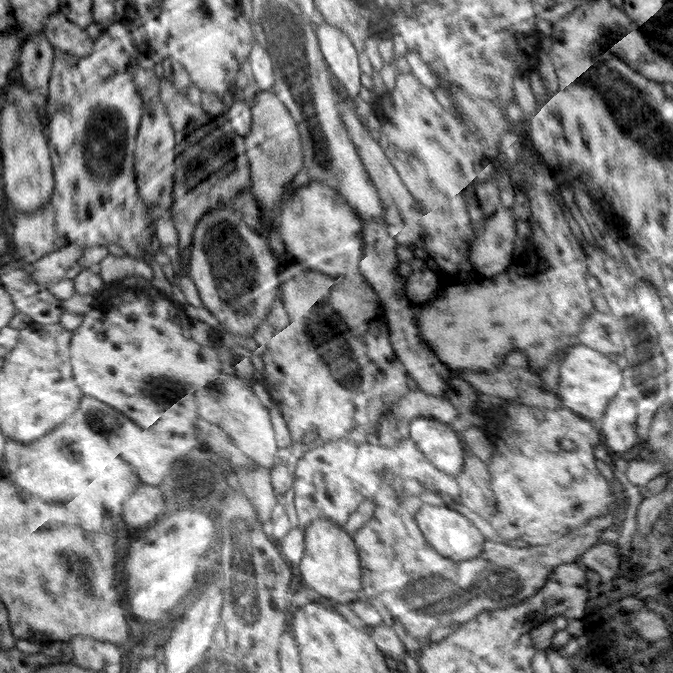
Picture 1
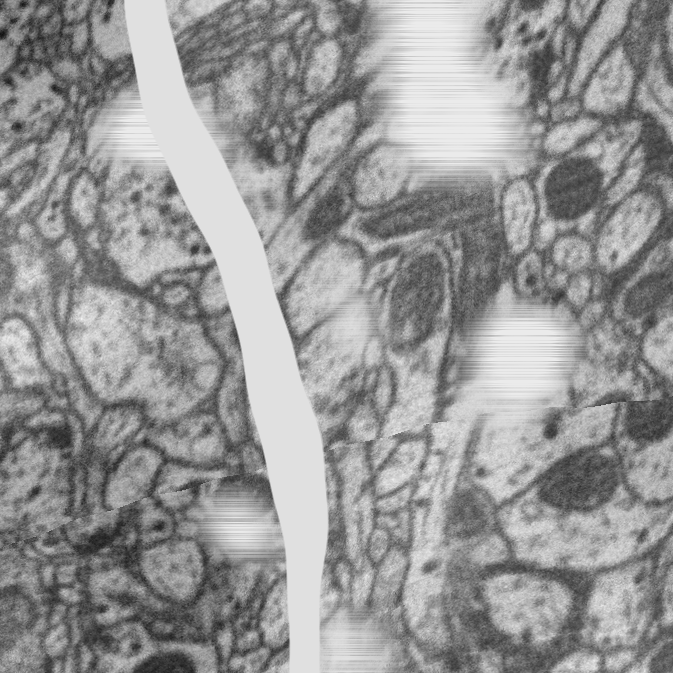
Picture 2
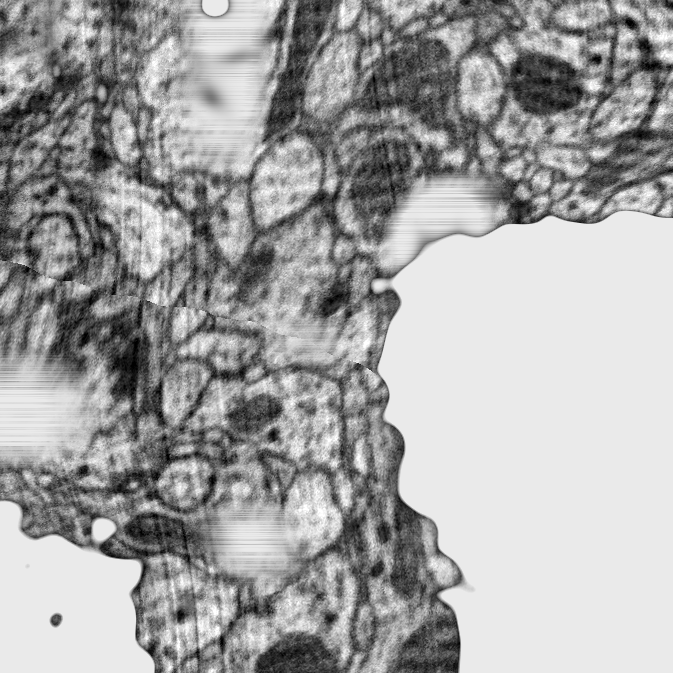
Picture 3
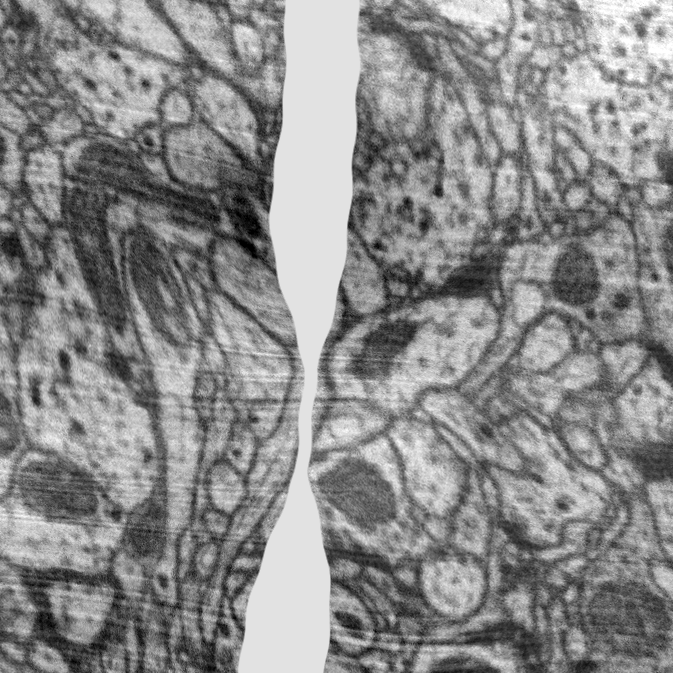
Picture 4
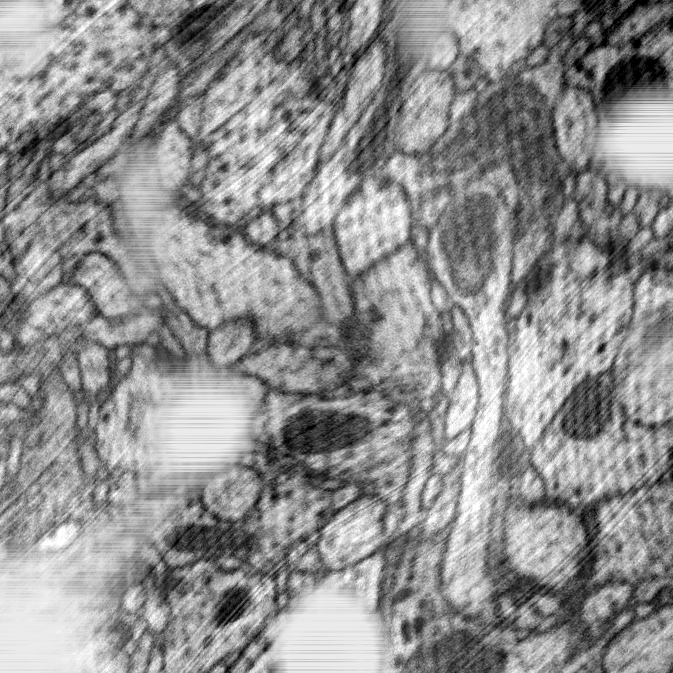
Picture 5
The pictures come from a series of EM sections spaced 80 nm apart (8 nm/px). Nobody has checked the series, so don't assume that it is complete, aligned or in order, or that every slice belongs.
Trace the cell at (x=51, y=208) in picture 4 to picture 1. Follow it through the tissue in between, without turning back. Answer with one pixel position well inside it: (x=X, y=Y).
(x=154, y=152)

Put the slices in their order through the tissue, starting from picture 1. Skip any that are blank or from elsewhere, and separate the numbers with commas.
1, 3, 5, 2, 4

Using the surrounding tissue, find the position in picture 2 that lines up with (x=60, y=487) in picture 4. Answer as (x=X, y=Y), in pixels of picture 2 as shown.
(x=577, y=479)

